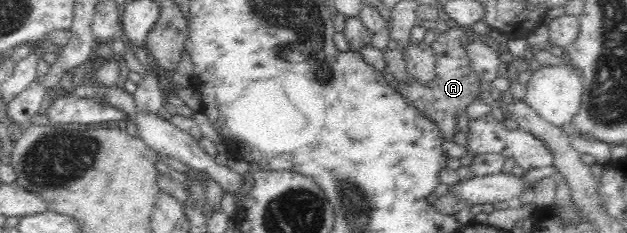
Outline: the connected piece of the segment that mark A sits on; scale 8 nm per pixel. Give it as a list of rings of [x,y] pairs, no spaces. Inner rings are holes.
[[[449,24],[448,30],[436,34],[436,40],[431,43],[434,70],[432,78],[419,80],[407,72],[406,80],[398,80],[394,72],[386,65],[382,74],[384,79],[394,89],[402,93],[411,104],[418,106],[427,113],[427,116],[436,120],[442,132],[444,141],[454,142],[460,134],[460,116],[467,114],[467,108],[476,100],[483,100],[483,82],[479,74],[473,70],[471,58],[468,56],[468,46],[474,42],[483,41],[483,37],[471,28],[462,25]],[[458,116],[458,120],[456,119]]]

